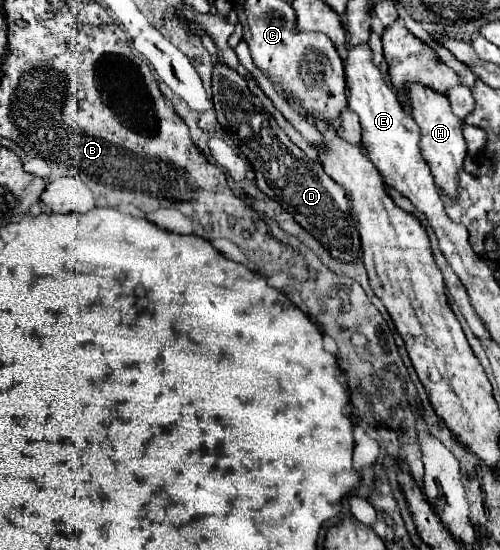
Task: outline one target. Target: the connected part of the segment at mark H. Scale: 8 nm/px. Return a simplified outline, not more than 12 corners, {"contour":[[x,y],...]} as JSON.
{"contour":[[414,82],[410,116],[434,182],[454,198],[468,152],[448,98]]}

